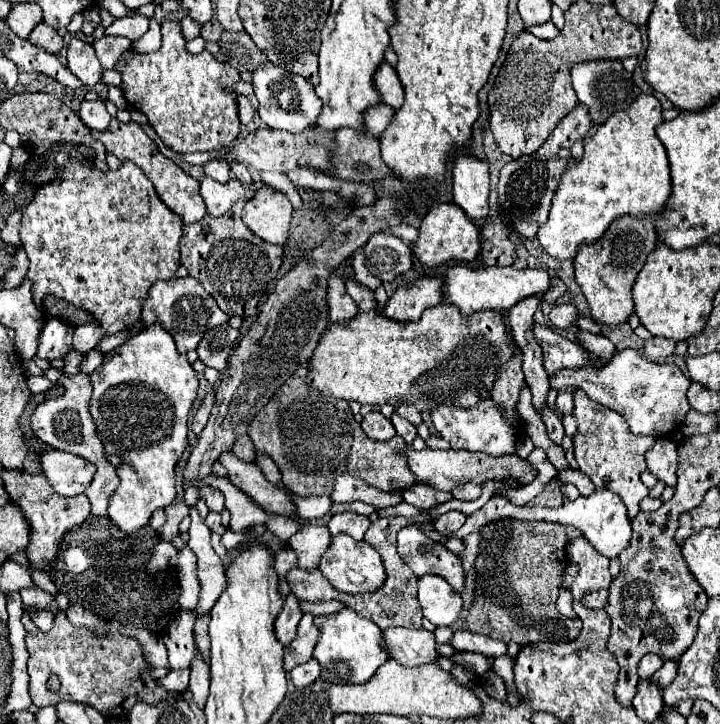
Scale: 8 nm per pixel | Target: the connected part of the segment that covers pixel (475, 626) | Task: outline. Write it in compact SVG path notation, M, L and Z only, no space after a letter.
M501 518L485 524L479 534L481 544L475 558L475 600L465 620L465 630L505 644L517 642L521 646L541 640L575 640L581 632L581 620L561 616L555 608L555 600L559 596L561 576L569 566L565 548L571 540L583 536L583 532L545 520L525 522Z

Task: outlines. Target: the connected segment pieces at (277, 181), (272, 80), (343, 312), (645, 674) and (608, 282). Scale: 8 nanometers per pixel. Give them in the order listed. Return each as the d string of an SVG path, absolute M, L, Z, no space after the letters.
M261 171L262 181L271 185L275 189L285 193L293 204L293 210L305 210L305 204L301 202L296 187L283 173Z
M265 62L259 68L255 68L251 84L253 84L255 98L259 102L257 114L267 126L277 130L287 130L287 132L301 132L309 124L317 122L321 114L321 100L315 94L313 86L309 86L307 80L303 80L301 76L283 72L279 66Z
M331 272L329 280L327 280L327 300L329 300L329 318L333 322L341 322L343 324L345 320L353 318L359 312L357 304L345 292L343 280L335 272Z
M647 654L643 656L643 660L639 662L639 678L645 680L645 678L651 678L663 664L663 658L661 656L655 656L655 654Z
M629 214L619 216L615 224L611 224L595 244L579 246L579 252L575 256L575 280L581 286L591 306L591 314L597 322L615 326L629 320L635 308L631 298L631 286L655 246L657 234L653 228L653 220Z

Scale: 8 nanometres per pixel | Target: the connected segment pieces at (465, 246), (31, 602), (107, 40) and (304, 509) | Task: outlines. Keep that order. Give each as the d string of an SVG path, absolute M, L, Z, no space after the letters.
M439 204L435 206L421 222L419 226L419 238L413 242L411 250L421 262L423 268L437 268L445 262L473 262L479 254L481 242L479 242L479 226L473 224L467 214L457 204Z
M33 586L33 588L23 588L21 590L21 598L23 598L23 604L33 608L33 610L47 610L49 608L49 602L53 600L49 592Z
M103 36L101 40L95 40L93 46L95 46L95 52L97 52L99 60L101 60L101 66L105 70L111 70L119 62L121 52L125 52L131 46L131 40L127 40L127 38L115 38L115 36Z
M293 494L293 500L295 500L295 506L297 506L297 516L301 520L313 520L313 518L327 516L329 510L331 510L331 504L333 504L329 496L307 496L307 498L301 498L301 496Z

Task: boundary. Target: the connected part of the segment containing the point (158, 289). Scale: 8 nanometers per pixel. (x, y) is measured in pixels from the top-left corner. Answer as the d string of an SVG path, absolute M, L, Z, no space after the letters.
M187 276L187 278L171 278L171 280L157 280L145 298L143 310L141 310L141 322L143 326L153 326L155 322L161 324L175 340L177 352L189 352L195 350L199 340L209 332L211 328L225 324L229 316L219 310L217 302L203 290L203 286Z

